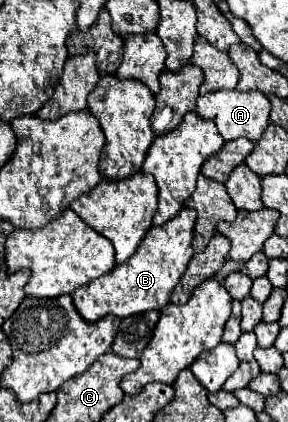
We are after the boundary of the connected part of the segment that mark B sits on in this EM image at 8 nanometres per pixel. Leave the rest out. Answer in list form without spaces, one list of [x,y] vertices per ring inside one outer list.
[[[183,207],[179,215],[167,221],[165,225],[151,227],[143,243],[139,245],[139,249],[129,261],[125,261],[123,265],[117,265],[105,277],[97,277],[91,283],[79,287],[71,295],[79,315],[85,321],[93,323],[105,315],[115,315],[123,319],[123,317],[145,313],[151,309],[163,309],[169,303],[171,291],[179,283],[187,263],[193,257],[193,247],[191,247],[193,223],[195,223],[195,213]]]

